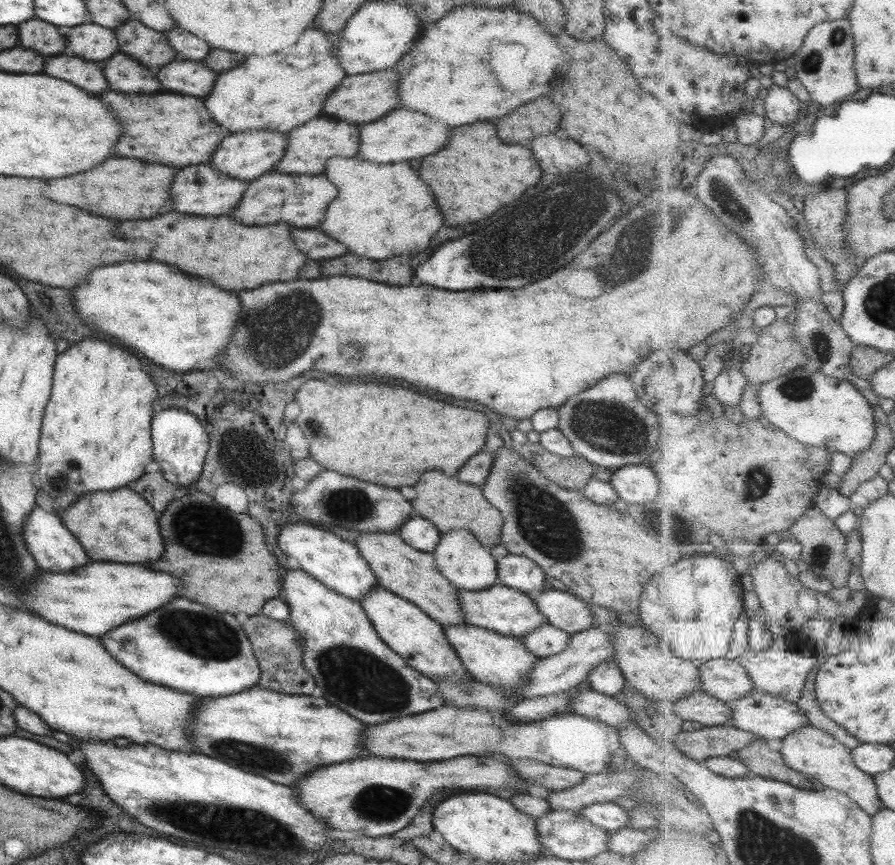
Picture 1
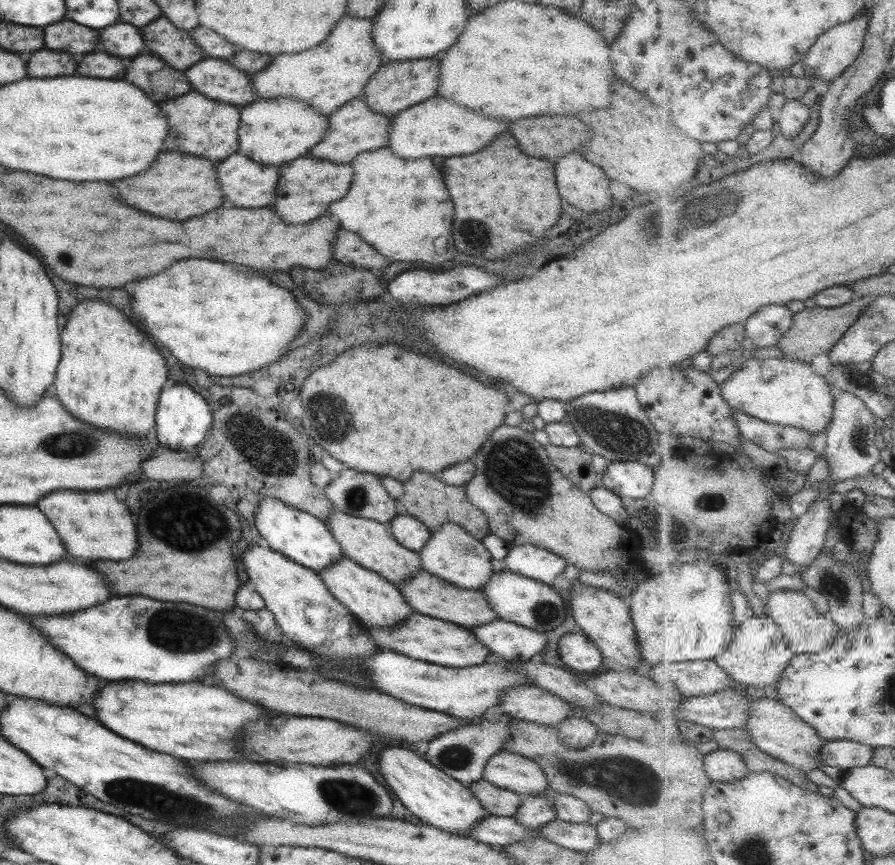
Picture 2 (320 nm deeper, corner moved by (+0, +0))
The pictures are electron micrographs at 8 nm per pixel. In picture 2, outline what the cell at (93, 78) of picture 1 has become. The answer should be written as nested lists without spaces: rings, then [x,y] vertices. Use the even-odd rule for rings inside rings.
[[[86,53],[78,57],[77,72],[81,76],[91,76],[91,78],[123,78],[127,64],[122,58],[111,56],[107,53]]]

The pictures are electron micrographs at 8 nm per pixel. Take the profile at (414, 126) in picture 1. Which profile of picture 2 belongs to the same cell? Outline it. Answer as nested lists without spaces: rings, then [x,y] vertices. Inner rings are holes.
[[[427,98],[421,104],[415,104],[406,110],[401,110],[391,117],[391,128],[388,130],[389,144],[393,152],[397,152],[401,158],[425,158],[425,156],[465,156],[483,150],[495,136],[505,132],[509,128],[509,122],[501,122],[495,118],[487,118],[481,114],[475,114],[471,110],[465,110],[445,98]]]

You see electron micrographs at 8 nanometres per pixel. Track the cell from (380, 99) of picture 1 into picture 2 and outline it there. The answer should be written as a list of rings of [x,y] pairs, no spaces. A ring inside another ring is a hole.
[[[385,60],[371,76],[359,98],[372,111],[391,118],[399,111],[414,106],[415,102],[423,102],[429,96],[435,96],[435,90],[439,86],[437,80],[439,80],[439,64],[435,60]]]

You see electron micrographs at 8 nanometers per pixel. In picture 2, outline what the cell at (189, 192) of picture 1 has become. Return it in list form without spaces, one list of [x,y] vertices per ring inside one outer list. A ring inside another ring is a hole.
[[[235,152],[223,162],[216,162],[215,168],[224,200],[231,206],[263,208],[275,200],[278,167],[253,162]]]

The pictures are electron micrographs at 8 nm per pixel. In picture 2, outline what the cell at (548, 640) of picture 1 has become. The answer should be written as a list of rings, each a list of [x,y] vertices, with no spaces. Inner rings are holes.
[[[501,619],[471,627],[469,631],[473,639],[485,646],[493,658],[503,661],[537,658],[547,644],[543,633]]]

